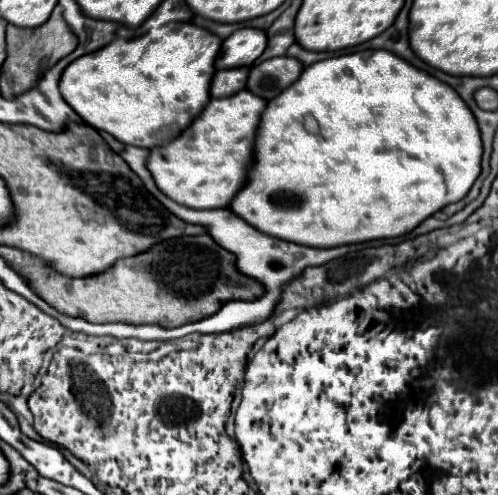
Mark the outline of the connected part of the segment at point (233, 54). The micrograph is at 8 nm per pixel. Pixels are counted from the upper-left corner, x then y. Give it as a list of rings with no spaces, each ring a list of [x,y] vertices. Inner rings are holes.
[[[240,28],[222,40],[220,56],[216,58],[216,70],[226,68],[240,68],[252,66],[252,62],[264,52],[266,48],[266,34],[256,28]]]

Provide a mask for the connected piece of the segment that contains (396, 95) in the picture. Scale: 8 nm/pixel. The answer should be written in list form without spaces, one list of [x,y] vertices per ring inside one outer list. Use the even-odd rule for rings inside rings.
[[[360,50],[360,52],[342,54],[342,56],[306,66],[300,78],[296,80],[296,84],[288,86],[288,90],[280,92],[274,100],[266,104],[260,116],[258,130],[256,130],[254,164],[246,172],[246,182],[240,188],[240,194],[232,198],[232,204],[230,204],[232,210],[236,210],[236,214],[240,214],[240,218],[244,218],[246,222],[252,222],[256,230],[264,230],[264,234],[272,234],[274,238],[284,238],[286,242],[300,242],[302,246],[320,246],[320,248],[344,246],[344,244],[368,242],[376,238],[396,238],[396,236],[404,236],[412,232],[416,224],[424,222],[434,212],[442,210],[444,206],[452,202],[462,200],[466,192],[470,190],[470,186],[474,184],[474,180],[480,176],[480,158],[482,158],[480,130],[476,126],[472,112],[468,112],[468,106],[464,104],[464,100],[456,94],[448,96],[448,90],[452,92],[448,84],[436,80],[424,70],[412,68],[408,62],[400,60],[396,54],[388,50]],[[306,118],[316,120],[316,130],[306,128]]]

